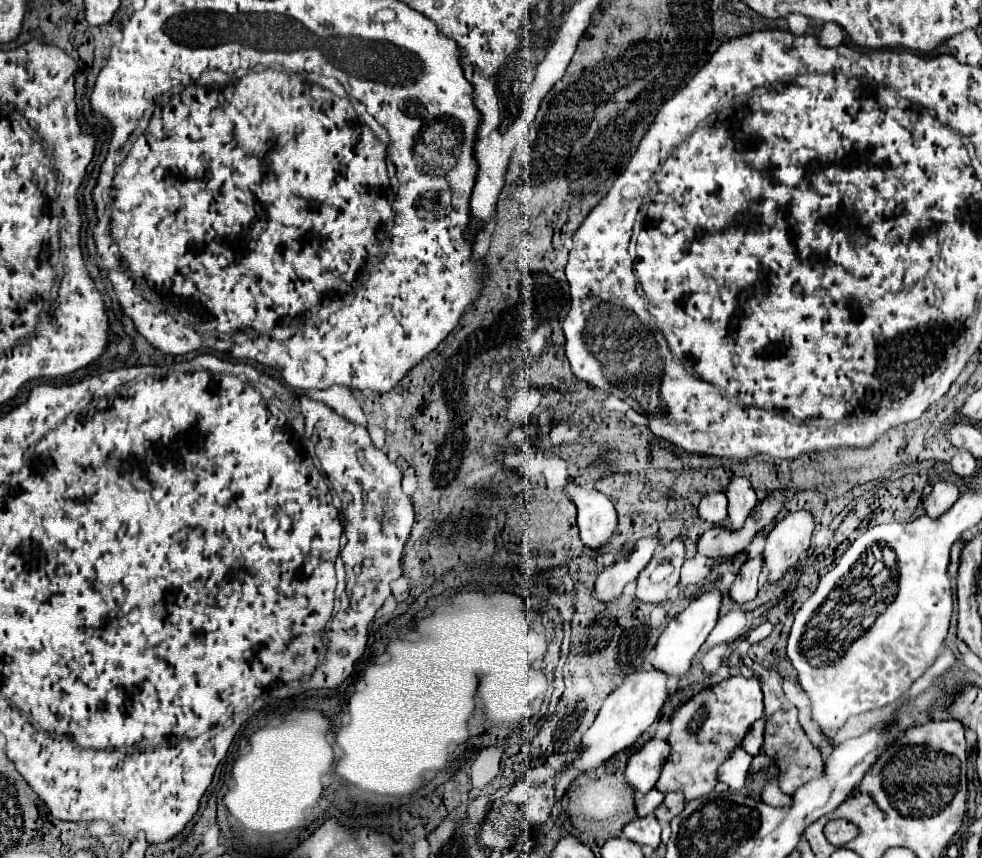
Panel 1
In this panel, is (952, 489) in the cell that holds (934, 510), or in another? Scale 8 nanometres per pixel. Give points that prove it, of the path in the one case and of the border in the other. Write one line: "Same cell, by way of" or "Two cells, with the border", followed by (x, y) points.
Same cell, by way of (942, 501)

